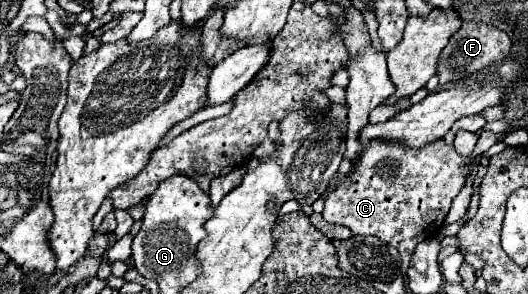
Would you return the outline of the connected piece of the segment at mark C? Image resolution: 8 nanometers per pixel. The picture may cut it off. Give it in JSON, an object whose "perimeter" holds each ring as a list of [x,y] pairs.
{"perimeter":[[[480,132],[476,150],[462,158],[456,154],[454,146],[444,140],[430,142],[420,150],[408,150],[408,146],[386,146],[386,142],[372,142],[372,146],[360,154],[354,170],[352,182],[348,186],[338,186],[328,194],[324,204],[324,220],[338,226],[348,226],[352,234],[378,236],[400,252],[402,272],[408,270],[414,248],[434,238],[444,224],[452,200],[458,196],[466,184],[466,170],[478,154],[484,154],[506,134]]]}

